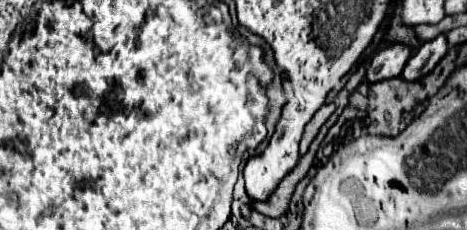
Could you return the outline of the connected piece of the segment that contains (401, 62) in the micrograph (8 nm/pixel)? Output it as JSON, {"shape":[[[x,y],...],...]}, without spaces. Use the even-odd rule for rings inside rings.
{"shape":[[[390,43],[388,47],[380,49],[368,67],[366,79],[368,81],[382,81],[390,77],[398,77],[412,55],[412,47],[404,43]]]}

